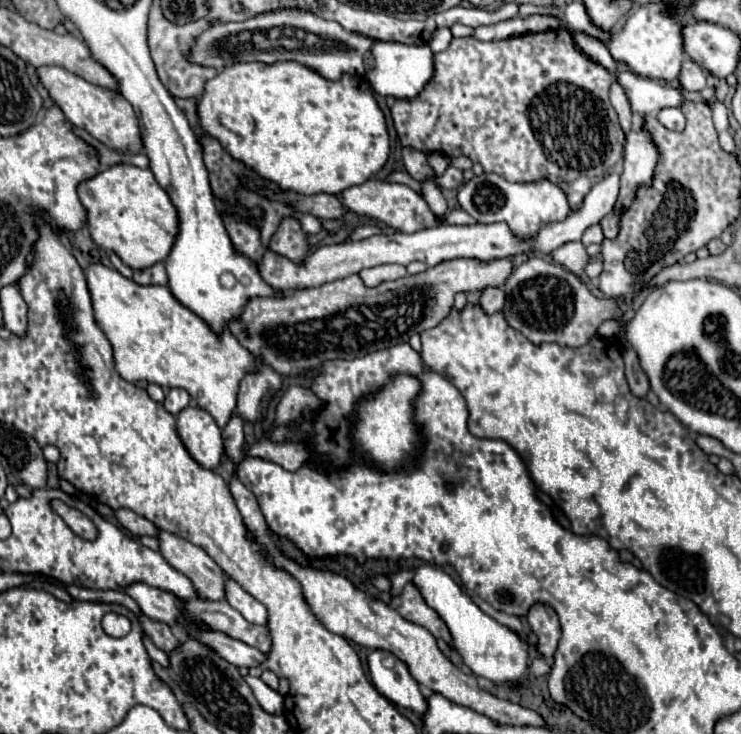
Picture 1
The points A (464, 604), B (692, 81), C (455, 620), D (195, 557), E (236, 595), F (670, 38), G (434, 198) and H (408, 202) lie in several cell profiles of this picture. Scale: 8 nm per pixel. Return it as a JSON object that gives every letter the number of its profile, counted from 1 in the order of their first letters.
{"A":1,"B":2,"C":1,"D":3,"E":4,"F":5,"G":6,"H":7}

